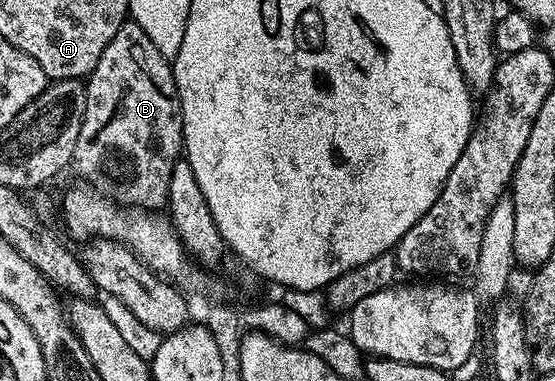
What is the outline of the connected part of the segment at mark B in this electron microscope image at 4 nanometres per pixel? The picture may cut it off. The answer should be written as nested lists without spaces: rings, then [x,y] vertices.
[[[127,21],[119,29],[119,33],[115,33],[115,37],[111,37],[111,45],[107,45],[107,49],[103,49],[103,57],[99,57],[99,65],[95,65],[95,69],[87,76],[85,92],[87,93],[87,109],[83,117],[83,125],[79,129],[79,141],[75,141],[75,153],[71,164],[72,170],[77,170],[77,175],[81,178],[78,180],[94,187],[100,195],[112,199],[114,203],[120,203],[122,207],[140,207],[151,212],[164,208],[169,202],[171,169],[175,169],[178,159],[183,155],[181,102],[177,96],[177,86],[170,60],[164,59],[159,53],[159,49],[155,49],[155,45],[151,45],[151,37],[147,37],[147,33],[143,33],[143,29],[139,29],[137,23]]]

